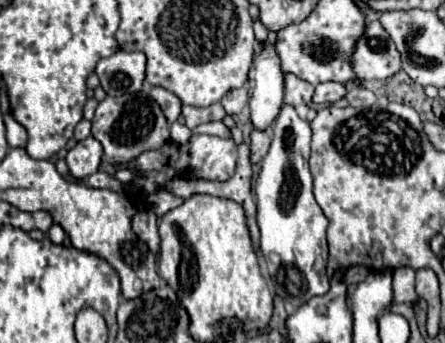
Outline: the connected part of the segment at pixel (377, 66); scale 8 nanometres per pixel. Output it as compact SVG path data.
M372 21L366 25L364 35L356 41L356 47L352 51L352 69L358 79L386 79L400 71L400 53L396 51L392 39L384 31L384 27L378 21Z

